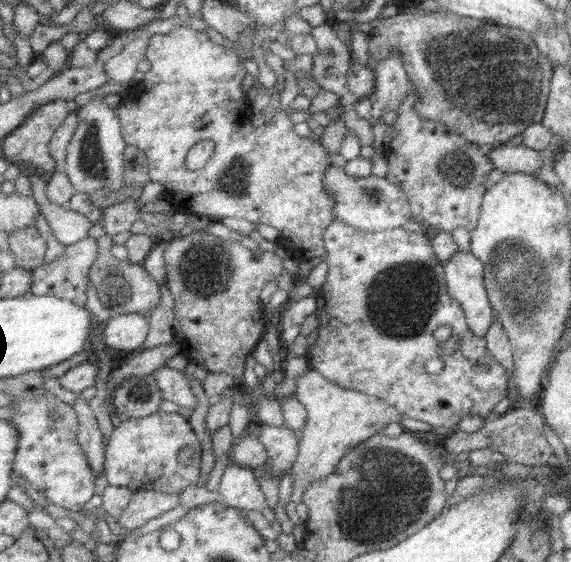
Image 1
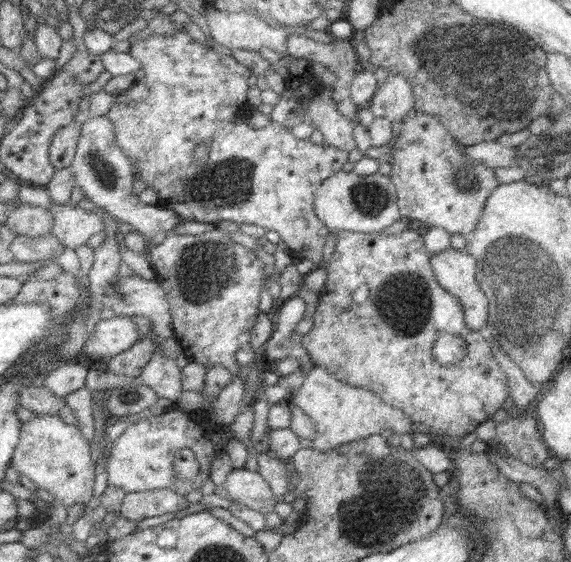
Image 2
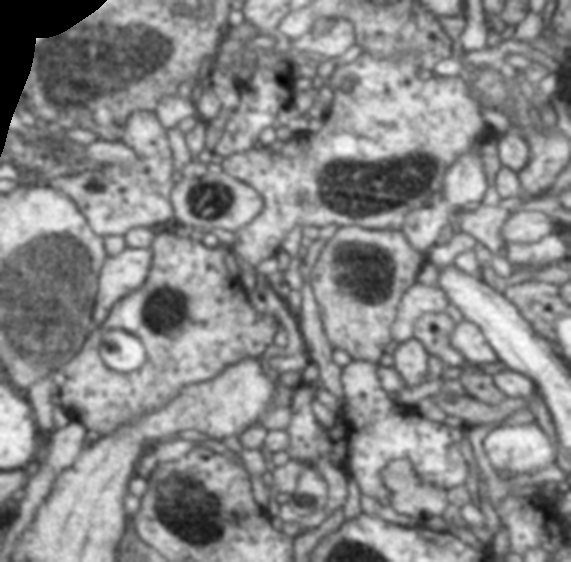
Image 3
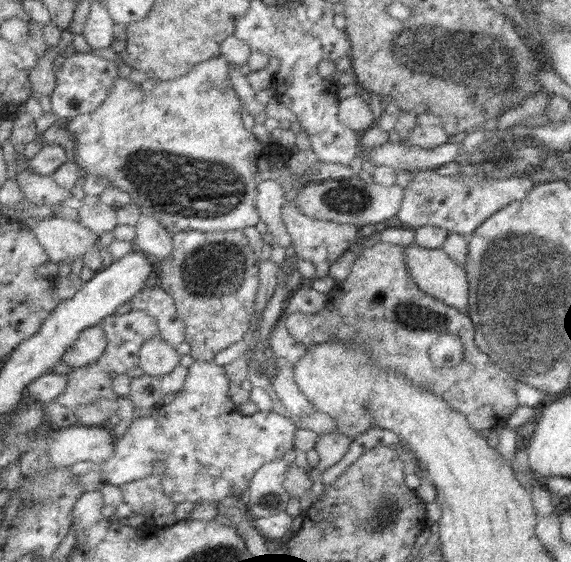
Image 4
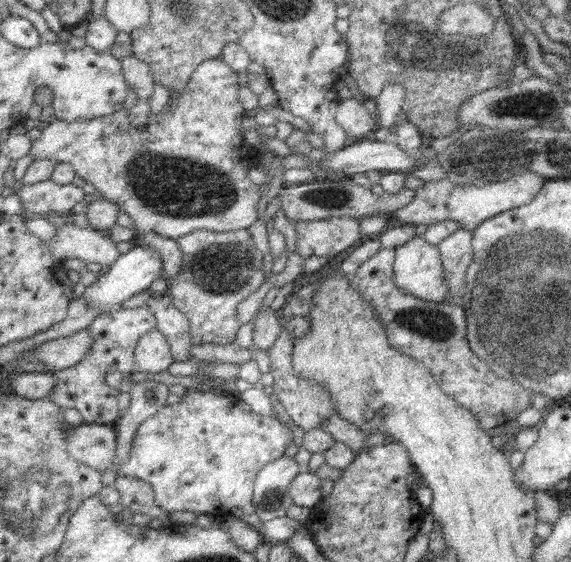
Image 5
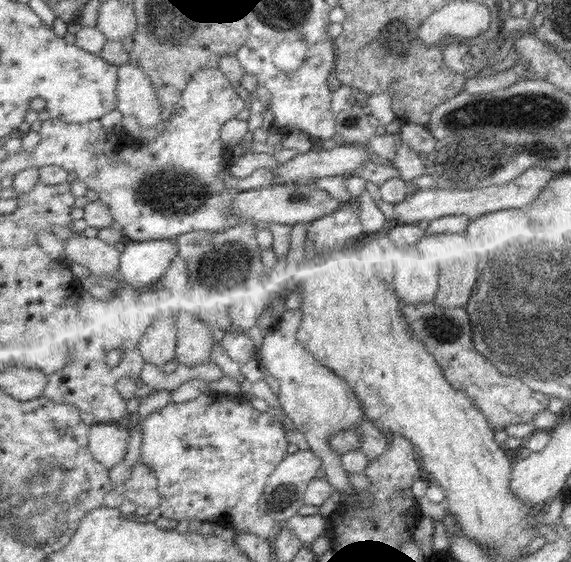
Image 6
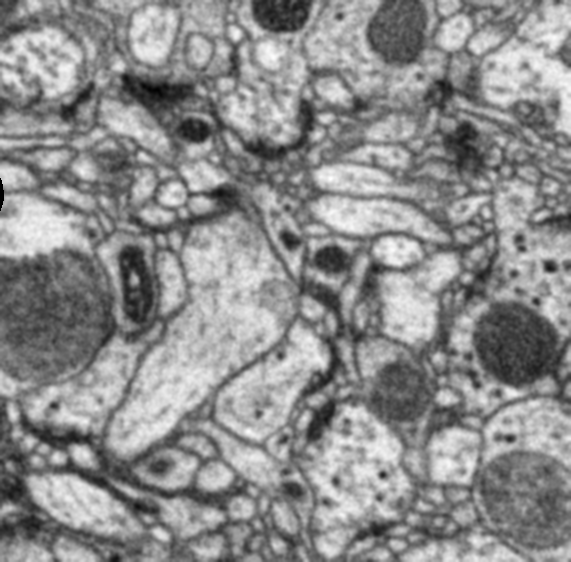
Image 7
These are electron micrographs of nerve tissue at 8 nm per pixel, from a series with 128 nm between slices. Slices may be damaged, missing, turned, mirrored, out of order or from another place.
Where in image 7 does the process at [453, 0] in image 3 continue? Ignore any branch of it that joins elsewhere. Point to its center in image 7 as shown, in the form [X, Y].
[450, 34]

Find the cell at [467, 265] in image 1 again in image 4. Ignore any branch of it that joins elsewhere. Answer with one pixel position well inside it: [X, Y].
[436, 276]

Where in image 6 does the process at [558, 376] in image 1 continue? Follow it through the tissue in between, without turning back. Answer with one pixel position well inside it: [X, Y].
[537, 480]

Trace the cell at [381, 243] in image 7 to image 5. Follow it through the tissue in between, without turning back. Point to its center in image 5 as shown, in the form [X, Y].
[134, 273]

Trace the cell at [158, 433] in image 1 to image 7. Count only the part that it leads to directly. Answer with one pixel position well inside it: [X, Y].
[352, 465]

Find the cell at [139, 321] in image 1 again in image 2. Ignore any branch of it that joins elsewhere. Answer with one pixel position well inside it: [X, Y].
[118, 335]

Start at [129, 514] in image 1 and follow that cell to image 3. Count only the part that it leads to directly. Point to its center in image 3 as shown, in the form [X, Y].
[409, 496]

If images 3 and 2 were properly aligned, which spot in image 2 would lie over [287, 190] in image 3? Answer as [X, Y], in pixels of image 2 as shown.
[283, 190]

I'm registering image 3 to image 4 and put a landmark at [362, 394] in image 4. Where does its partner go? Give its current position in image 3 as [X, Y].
[208, 394]

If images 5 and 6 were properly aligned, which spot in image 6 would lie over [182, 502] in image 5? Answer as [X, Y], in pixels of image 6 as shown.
[189, 501]

